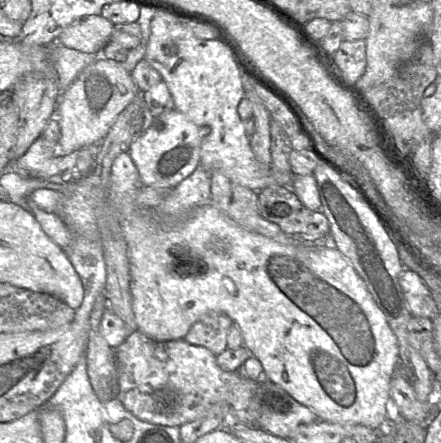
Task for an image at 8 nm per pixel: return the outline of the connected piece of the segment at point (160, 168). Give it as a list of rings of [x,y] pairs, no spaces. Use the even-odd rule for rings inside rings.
[[[173,109],[154,119],[142,135],[133,139],[129,154],[137,167],[143,186],[172,190],[200,165],[201,142],[200,128],[183,113]]]

